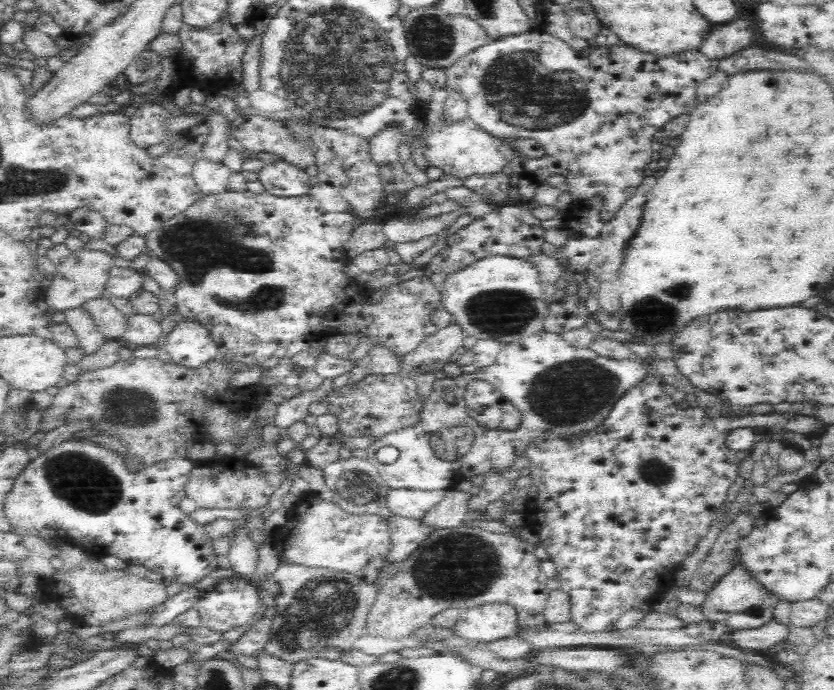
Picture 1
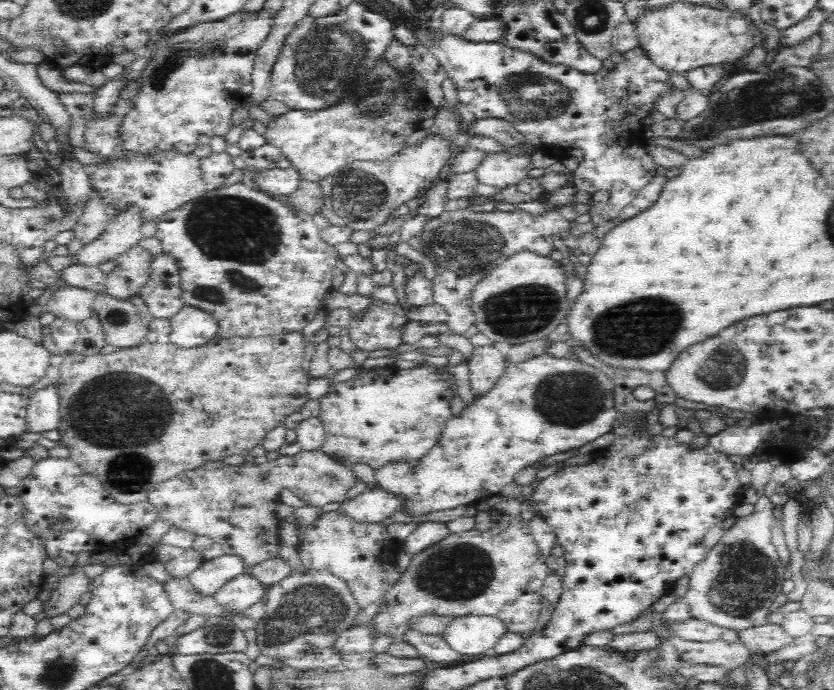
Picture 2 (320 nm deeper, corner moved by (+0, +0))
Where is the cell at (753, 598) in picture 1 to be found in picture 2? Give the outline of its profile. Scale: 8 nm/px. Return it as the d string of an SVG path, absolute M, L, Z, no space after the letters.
M760 496L754 504L754 512L748 516L736 518L730 528L724 529L720 540L706 552L706 559L690 574L690 589L683 597L688 604L691 617L735 631L767 624L766 616L770 612L769 609L781 595L783 583L789 578L776 547L771 541L773 508L772 500L768 496Z

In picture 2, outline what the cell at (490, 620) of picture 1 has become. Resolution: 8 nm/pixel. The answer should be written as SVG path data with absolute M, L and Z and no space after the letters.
M469 615L453 618L442 636L456 652L474 656L495 649L507 633L500 617Z

